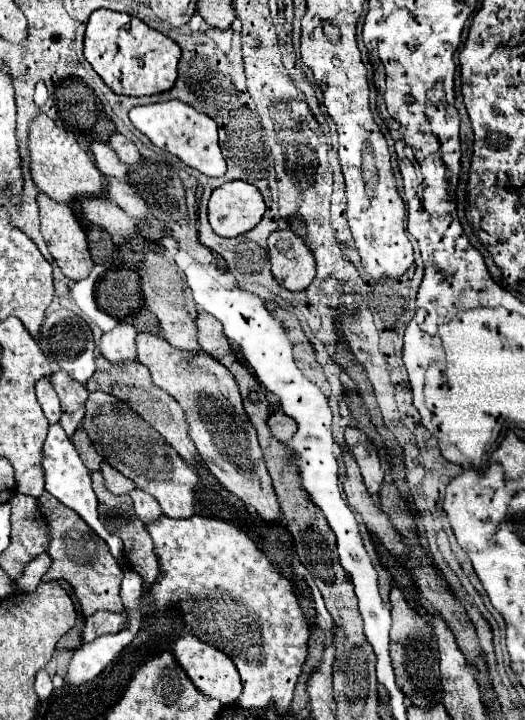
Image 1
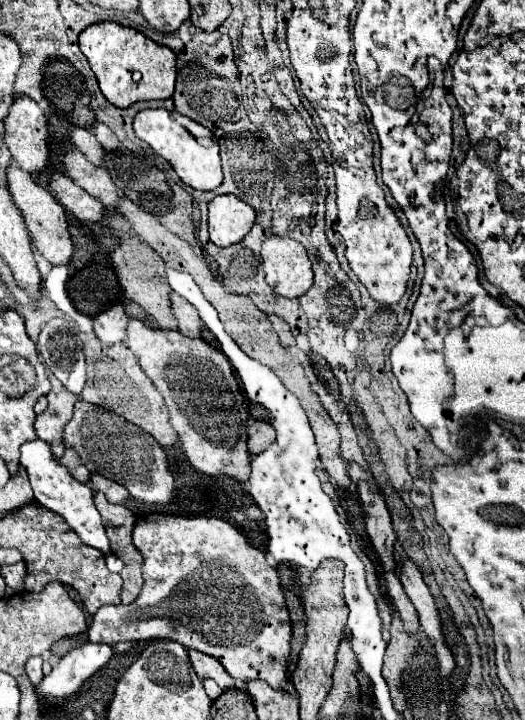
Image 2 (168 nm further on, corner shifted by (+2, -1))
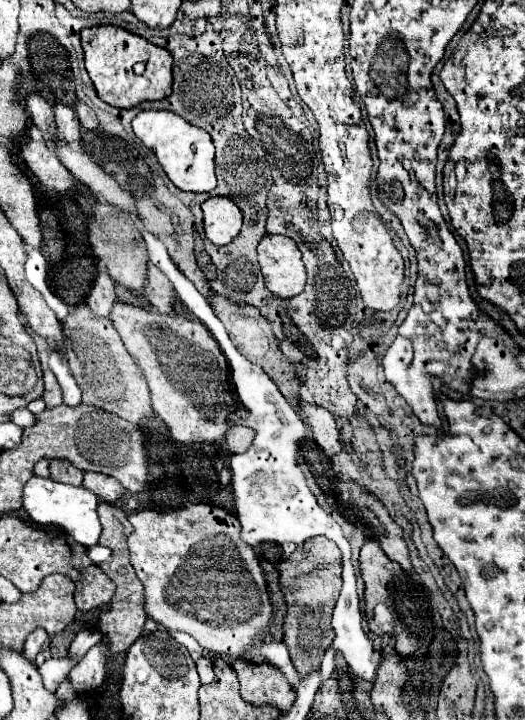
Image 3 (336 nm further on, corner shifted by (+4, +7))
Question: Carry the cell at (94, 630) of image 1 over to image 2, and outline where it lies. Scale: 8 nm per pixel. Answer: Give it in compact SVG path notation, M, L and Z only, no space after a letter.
M141 515L135 523L133 529L133 543L135 547L143 553L145 563L143 563L143 591L141 595L131 603L131 605L105 605L99 609L99 613L93 615L91 627L89 627L89 641L93 643L121 643L121 641L141 641L141 639L173 639L179 641L181 645L189 647L189 649L197 649L201 653L207 653L215 659L221 661L221 665L227 669L227 673L235 679L235 687L239 687L241 691L247 691L247 681L265 681L271 687L275 687L277 691L283 689L283 685L289 681L287 675L287 663L289 663L289 653L291 653L291 635L293 635L293 625L289 619L289 611L285 605L285 595L281 591L281 583L279 583L279 573L267 563L265 555L255 549L253 545L247 543L245 535L241 531L237 531L231 523L217 519L217 517L177 517L177 515Z

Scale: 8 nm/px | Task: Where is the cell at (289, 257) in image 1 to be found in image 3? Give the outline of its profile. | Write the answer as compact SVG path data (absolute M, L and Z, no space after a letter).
M265 235L257 245L257 255L265 285L273 295L291 299L303 291L307 275L293 239L285 235Z

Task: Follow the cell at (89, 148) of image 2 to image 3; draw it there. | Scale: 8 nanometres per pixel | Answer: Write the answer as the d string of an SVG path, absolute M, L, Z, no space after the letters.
M57 103L57 105L53 105L53 113L55 113L55 125L57 125L59 135L69 143L79 141L81 139L81 125L79 125L75 109Z

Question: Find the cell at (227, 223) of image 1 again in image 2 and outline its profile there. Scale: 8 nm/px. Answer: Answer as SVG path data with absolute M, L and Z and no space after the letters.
M217 195L209 203L209 237L219 247L239 243L255 223L255 209L235 195Z

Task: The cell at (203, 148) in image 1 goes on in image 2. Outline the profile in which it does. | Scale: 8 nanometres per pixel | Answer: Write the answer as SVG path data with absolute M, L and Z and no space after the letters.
M143 109L135 115L133 129L139 139L143 139L147 145L153 147L157 155L161 155L171 163L171 167L185 185L199 191L211 191L221 185L223 173L221 173L219 145L215 135L201 123L195 123L193 119L187 119L185 115L167 109Z

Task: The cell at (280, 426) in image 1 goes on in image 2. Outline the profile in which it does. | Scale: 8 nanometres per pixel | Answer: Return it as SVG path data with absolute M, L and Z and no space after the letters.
M255 421L249 427L249 451L253 455L265 451L273 441L275 441L275 431L273 427L269 427L267 421Z

